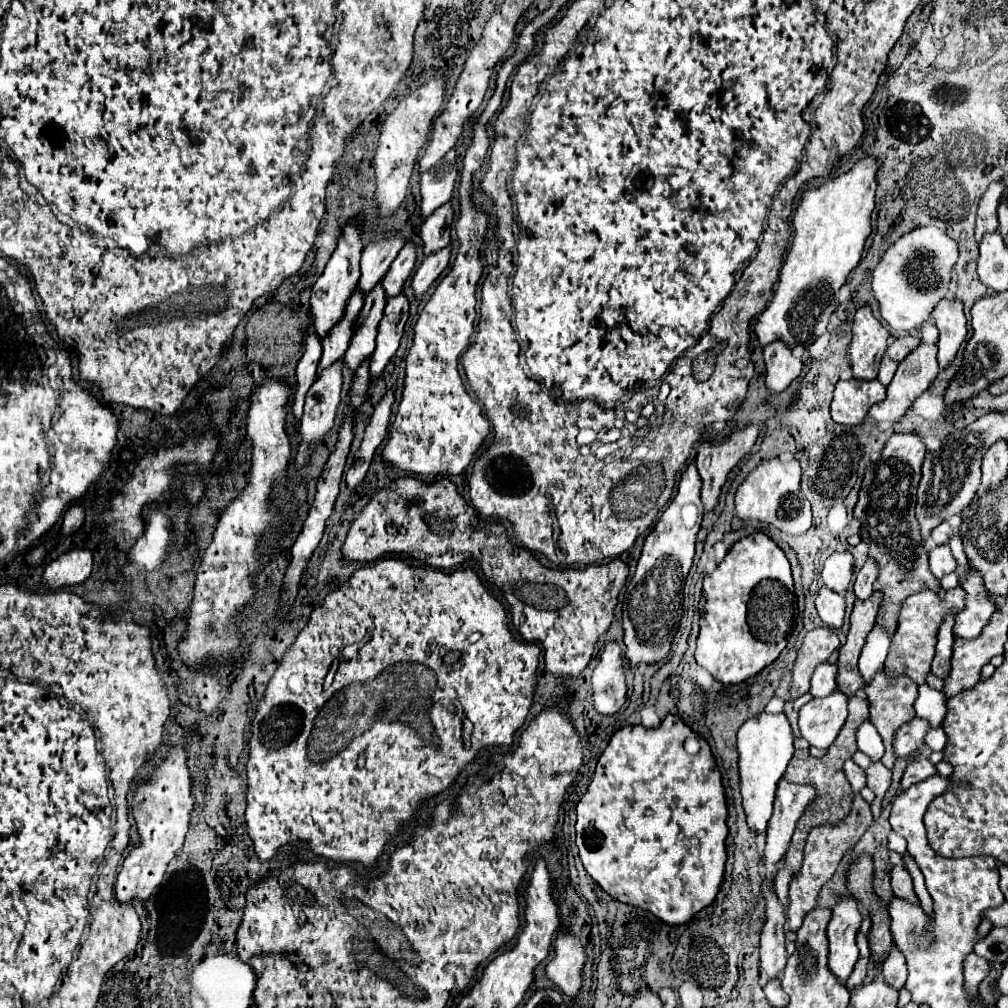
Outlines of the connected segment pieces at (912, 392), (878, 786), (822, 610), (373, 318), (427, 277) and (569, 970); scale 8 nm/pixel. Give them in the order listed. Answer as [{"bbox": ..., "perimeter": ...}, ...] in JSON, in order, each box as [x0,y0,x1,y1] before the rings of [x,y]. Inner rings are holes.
[{"bbox":[868,344,938,424],"perimeter":[[[920,344],[904,362],[898,364],[898,370],[892,378],[892,384],[888,386],[888,396],[886,400],[882,400],[880,404],[874,404],[870,410],[868,410],[868,416],[882,424],[882,422],[890,422],[890,424],[896,424],[900,422],[900,418],[906,414],[906,410],[912,406],[912,402],[926,390],[930,388],[932,380],[936,378],[938,374],[938,362],[936,362],[936,352],[938,348],[936,346],[926,346],[926,344]]]},{"bbox":[866,762,892,802],"perimeter":[[[874,762],[866,768],[866,778],[868,778],[868,788],[876,794],[876,800],[874,802],[882,802],[884,798],[884,792],[888,790],[890,786],[890,778],[892,778],[892,772],[882,764],[882,762]]]},{"bbox":[816,586,844,630],"perimeter":[[[824,586],[816,596],[816,610],[820,620],[832,630],[836,630],[844,622],[844,596]]]},{"bbox":[344,284,386,372],"perimeter":[[[378,284],[364,298],[364,306],[354,322],[354,334],[352,334],[348,350],[344,354],[344,364],[350,368],[350,372],[356,372],[360,368],[360,364],[374,352],[376,328],[382,320],[384,306],[386,306],[386,296],[382,292],[382,286]]]},{"bbox":[412,248,450,300],"perimeter":[[[442,248],[440,252],[430,254],[430,256],[422,262],[422,266],[416,270],[416,274],[414,274],[414,278],[412,278],[412,290],[414,290],[416,300],[420,300],[420,298],[426,294],[426,290],[430,288],[430,284],[432,284],[432,282],[440,276],[440,272],[446,268],[448,260],[450,260],[450,248]]]},{"bbox":[544,932,586,998],"perimeter":[[[560,932],[554,940],[554,958],[546,964],[544,976],[562,994],[576,998],[582,988],[582,968],[586,964],[586,948],[574,934]]]}]

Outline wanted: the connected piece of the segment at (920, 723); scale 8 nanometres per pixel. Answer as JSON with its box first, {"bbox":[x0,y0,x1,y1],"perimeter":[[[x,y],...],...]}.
{"bbox":[894,718,930,758],"perimeter":[[[912,718],[910,722],[906,722],[906,726],[898,728],[896,736],[894,736],[894,750],[898,758],[904,758],[908,754],[912,754],[914,750],[918,750],[924,744],[924,736],[930,730],[930,724],[922,718]]]}

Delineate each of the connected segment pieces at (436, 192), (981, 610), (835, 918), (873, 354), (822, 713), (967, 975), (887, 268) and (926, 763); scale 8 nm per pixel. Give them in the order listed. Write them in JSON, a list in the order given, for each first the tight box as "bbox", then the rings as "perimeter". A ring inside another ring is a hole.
[{"bbox":[420,150,458,220],"perimeter":[[[450,150],[434,168],[424,172],[420,176],[420,196],[422,196],[422,206],[420,206],[420,216],[426,220],[436,208],[446,204],[452,196],[456,176],[458,176],[458,162],[456,162],[456,152]]]},{"bbox":[954,568,996,640],"perimeter":[[[970,568],[968,578],[962,580],[962,588],[966,590],[966,608],[956,616],[954,636],[974,640],[980,636],[982,628],[990,622],[990,616],[994,614],[996,608],[986,598],[984,580],[982,574],[978,574],[978,570]]]},{"bbox":[828,898,862,984],"perimeter":[[[842,898],[836,906],[832,906],[832,920],[828,924],[828,968],[842,984],[846,984],[858,960],[856,932],[860,928],[860,922],[862,914],[858,912],[858,904],[854,900]]]},{"bbox":[852,306,888,380],"perimeter":[[[862,306],[856,310],[856,318],[852,324],[852,374],[858,380],[874,380],[878,374],[880,360],[886,352],[888,330],[880,324],[880,320],[872,314],[870,306]]]},{"bbox":[800,688,848,748],"perimeter":[[[838,688],[826,698],[812,698],[800,708],[800,732],[806,742],[816,748],[828,748],[838,736],[848,716],[848,696]]]},{"bbox":[964,952,988,1000],"perimeter":[[[970,952],[964,960],[964,990],[970,1000],[974,996],[974,990],[978,988],[978,984],[984,980],[984,976],[988,976],[988,962],[982,960],[980,956],[976,956],[974,952]]]},{"bbox":[872,226,958,332],"perimeter":[[[918,226],[888,246],[872,272],[872,292],[880,304],[880,316],[890,328],[910,332],[930,320],[934,306],[948,292],[950,272],[956,260],[958,242],[936,226]],[[904,270],[922,270],[922,280],[910,280]]]},{"bbox":[902,758,936,788],"perimeter":[[[926,758],[926,760],[916,760],[916,762],[910,762],[904,776],[902,776],[902,788],[910,788],[912,784],[916,782],[922,782],[926,780],[928,776],[934,776],[936,774],[936,768],[934,764]]]}]

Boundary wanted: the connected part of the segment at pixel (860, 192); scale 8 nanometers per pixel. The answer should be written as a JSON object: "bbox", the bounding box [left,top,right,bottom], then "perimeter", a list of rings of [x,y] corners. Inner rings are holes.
{"bbox":[756,158,878,394],"perimeter":[[[864,158],[854,164],[852,170],[848,170],[844,176],[838,176],[834,180],[828,180],[820,188],[812,188],[804,192],[794,216],[792,216],[792,226],[794,226],[794,238],[792,244],[786,252],[778,286],[774,292],[774,298],[770,306],[760,314],[756,322],[756,336],[760,346],[772,344],[776,340],[782,340],[788,348],[764,348],[764,364],[766,364],[766,376],[764,384],[770,390],[770,394],[780,394],[782,390],[788,388],[788,384],[800,376],[802,372],[802,362],[792,356],[790,348],[796,346],[810,346],[814,340],[818,340],[826,332],[828,324],[828,314],[826,308],[834,302],[836,290],[846,282],[846,276],[858,266],[862,248],[866,238],[870,236],[870,214],[874,210],[874,192],[876,192],[876,170],[878,164],[874,158]]]}

